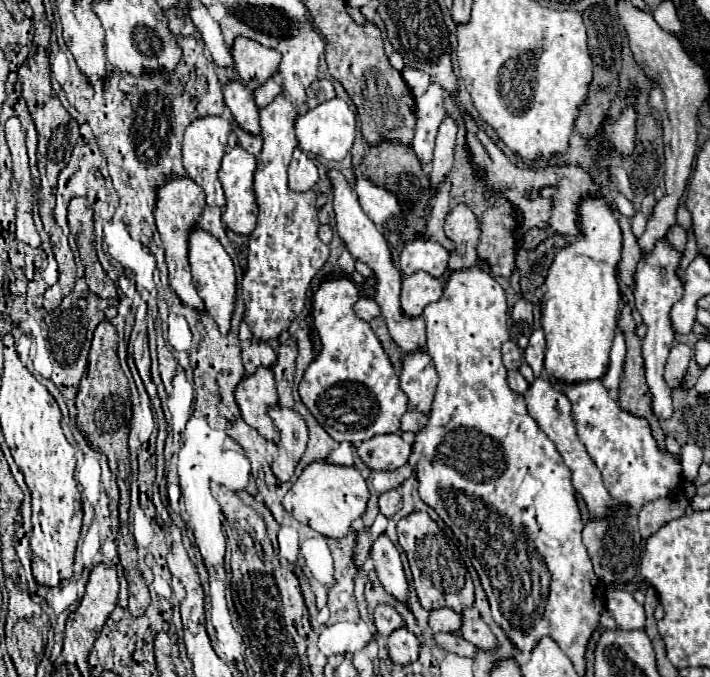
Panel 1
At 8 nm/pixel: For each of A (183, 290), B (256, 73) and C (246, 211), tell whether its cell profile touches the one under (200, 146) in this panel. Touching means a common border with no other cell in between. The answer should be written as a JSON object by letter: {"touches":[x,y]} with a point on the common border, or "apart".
{"A":{"touches":[199,186]},"B":"apart","C":{"touches":[219,179]}}

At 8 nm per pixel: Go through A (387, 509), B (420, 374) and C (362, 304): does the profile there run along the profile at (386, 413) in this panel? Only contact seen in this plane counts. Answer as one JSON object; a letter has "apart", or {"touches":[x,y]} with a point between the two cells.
{"A":"apart","B":{"touches":[402,390]},"C":{"touches":[356,314]}}

